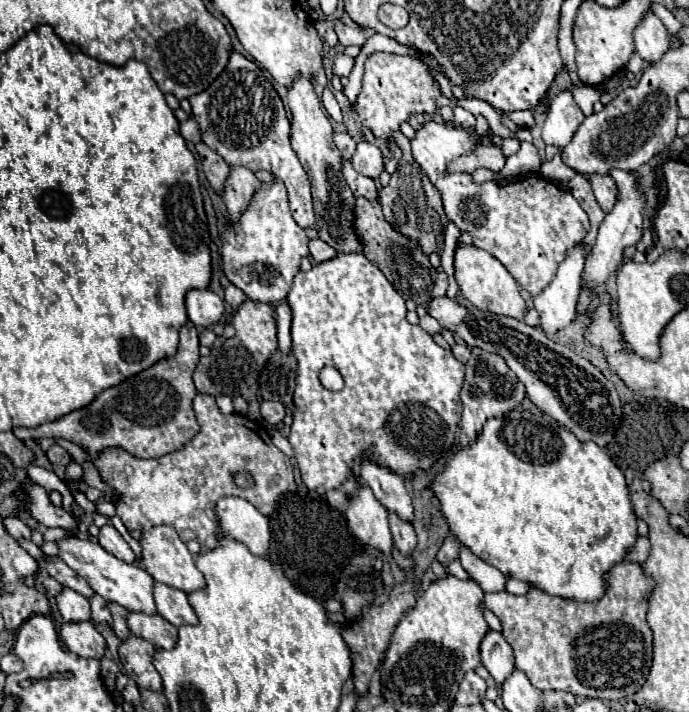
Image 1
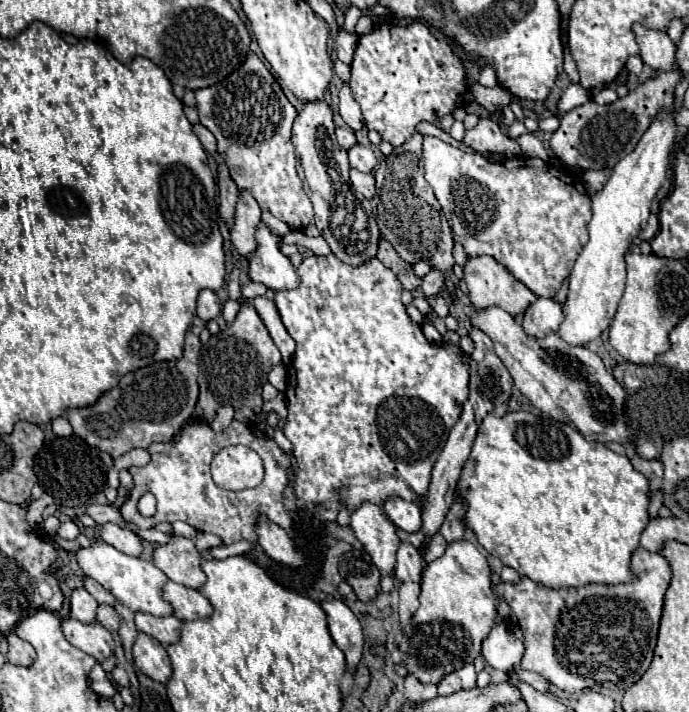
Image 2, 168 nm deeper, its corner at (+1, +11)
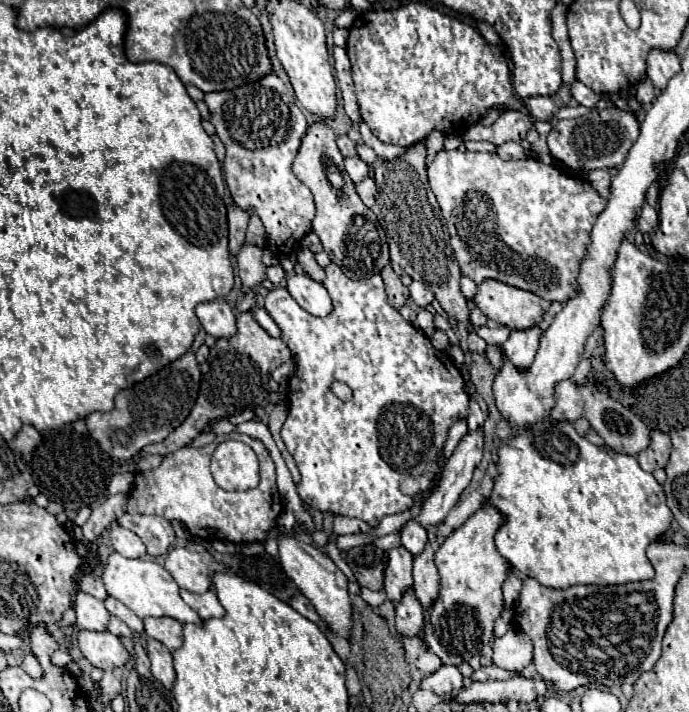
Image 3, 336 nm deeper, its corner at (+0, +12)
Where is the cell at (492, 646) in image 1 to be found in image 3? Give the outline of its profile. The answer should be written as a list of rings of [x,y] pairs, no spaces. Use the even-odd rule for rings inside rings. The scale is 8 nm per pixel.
[[[509,630],[493,642],[493,664],[509,672],[523,672],[533,662],[533,644],[525,632]]]

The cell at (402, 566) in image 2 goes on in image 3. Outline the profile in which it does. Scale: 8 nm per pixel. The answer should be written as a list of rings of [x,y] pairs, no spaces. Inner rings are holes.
[[[413,590],[403,596],[403,600],[395,606],[395,628],[405,638],[417,638],[423,630],[423,608],[419,606]]]

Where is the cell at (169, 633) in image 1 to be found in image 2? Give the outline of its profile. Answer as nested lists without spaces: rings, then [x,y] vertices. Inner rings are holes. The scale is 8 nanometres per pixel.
[[[138,611],[138,613],[134,615],[134,621],[136,621],[138,631],[144,631],[146,635],[152,635],[152,637],[158,639],[162,645],[172,645],[172,643],[176,643],[178,637],[180,637],[182,621],[176,619],[174,615],[170,615],[170,617],[154,617],[154,615],[150,615],[150,613]]]

